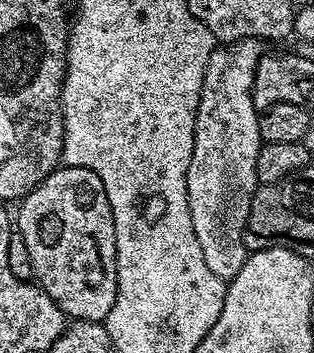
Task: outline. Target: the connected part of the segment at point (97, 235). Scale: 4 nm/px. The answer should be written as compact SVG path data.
M56 167L41 185L37 185L18 204L17 233L29 249L29 261L33 261L34 282L54 303L63 310L68 320L103 323L113 309L117 297L117 237L113 225L113 213L109 209L109 197L101 177L88 167Z

